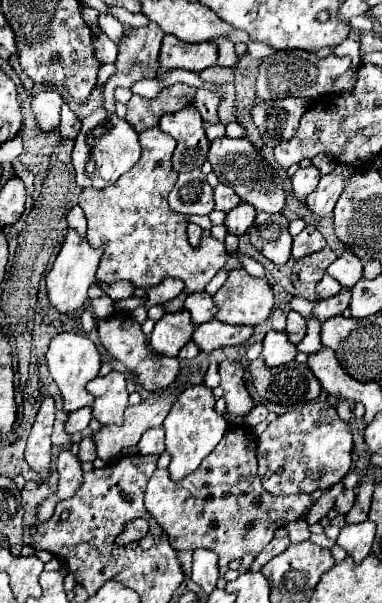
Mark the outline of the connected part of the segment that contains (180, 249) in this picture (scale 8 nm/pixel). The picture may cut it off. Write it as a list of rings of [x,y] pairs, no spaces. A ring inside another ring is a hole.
[[[159,128],[153,130],[145,130],[139,134],[139,142],[143,148],[143,154],[139,158],[139,162],[133,166],[133,170],[129,170],[127,174],[123,174],[113,186],[107,186],[103,190],[97,188],[85,188],[79,194],[79,206],[83,208],[85,216],[87,216],[87,242],[93,248],[101,248],[103,250],[103,258],[99,264],[99,272],[97,272],[97,280],[99,282],[107,282],[107,284],[115,284],[119,280],[127,280],[137,288],[153,288],[159,286],[165,278],[179,278],[185,282],[185,288],[179,296],[175,296],[173,300],[165,302],[163,308],[165,312],[177,312],[181,310],[185,298],[193,292],[201,292],[205,288],[205,284],[225,266],[229,254],[225,250],[225,244],[207,236],[201,238],[199,248],[193,248],[187,242],[187,222],[183,214],[177,214],[169,208],[167,204],[167,196],[169,190],[173,188],[175,180],[177,180],[177,172],[171,168],[171,154],[175,150],[175,140],[169,138],[169,134],[161,134]]]

